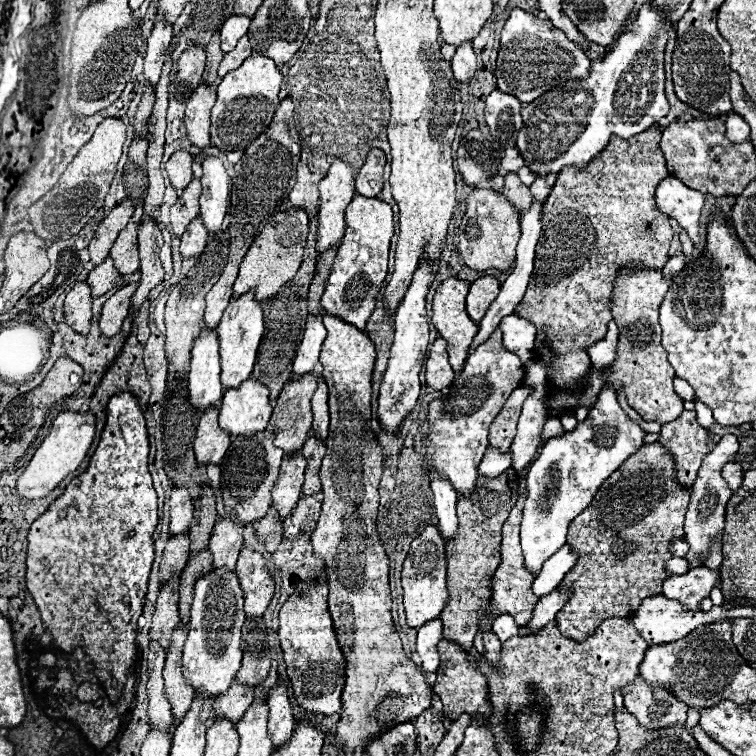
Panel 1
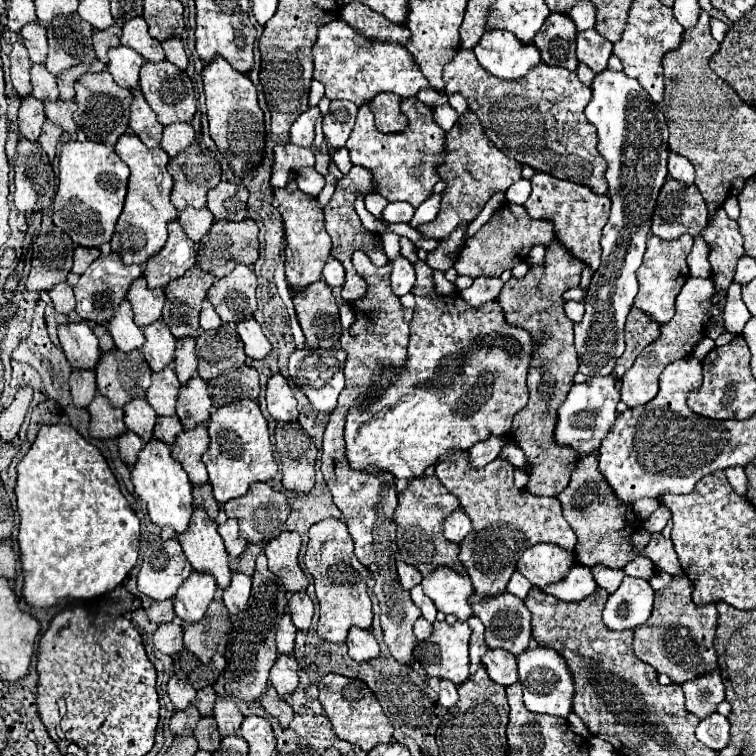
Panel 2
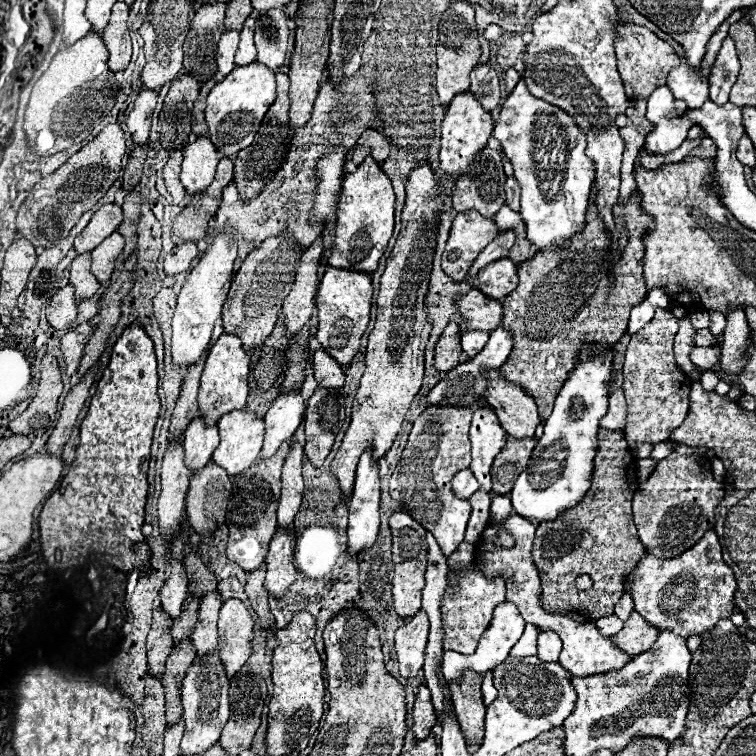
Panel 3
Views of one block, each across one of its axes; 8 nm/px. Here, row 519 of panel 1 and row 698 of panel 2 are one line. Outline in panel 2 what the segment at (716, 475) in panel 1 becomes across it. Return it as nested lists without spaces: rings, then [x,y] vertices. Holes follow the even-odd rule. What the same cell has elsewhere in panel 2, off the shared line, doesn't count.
[[[718,670],[708,676],[700,676],[696,680],[684,682],[682,690],[686,696],[688,712],[696,714],[700,720],[714,714],[718,704],[724,700],[724,684]]]

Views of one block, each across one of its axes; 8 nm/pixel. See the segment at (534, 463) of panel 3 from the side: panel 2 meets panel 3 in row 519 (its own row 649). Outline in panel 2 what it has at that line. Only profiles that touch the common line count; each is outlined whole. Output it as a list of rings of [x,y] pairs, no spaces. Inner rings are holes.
[[[542,644],[524,650],[516,660],[518,660],[518,672],[520,672],[520,684],[522,684],[526,708],[538,714],[568,718],[574,702],[574,674],[570,672],[566,660],[554,648]]]

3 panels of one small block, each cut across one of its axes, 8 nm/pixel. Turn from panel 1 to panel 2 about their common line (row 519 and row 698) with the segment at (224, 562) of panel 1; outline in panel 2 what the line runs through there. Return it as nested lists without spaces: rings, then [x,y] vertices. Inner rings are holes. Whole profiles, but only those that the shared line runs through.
[[[218,698],[214,706],[214,718],[220,730],[220,736],[232,736],[240,732],[240,724],[244,716],[240,714],[236,702],[232,698]]]

